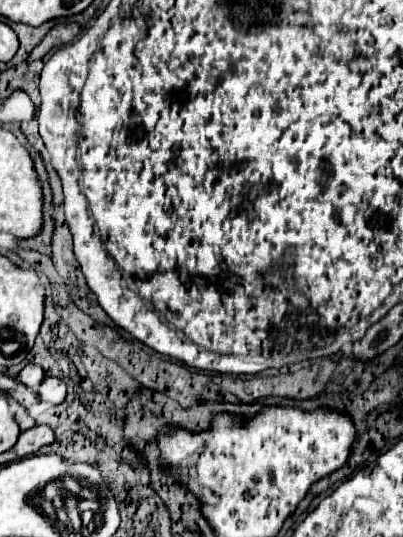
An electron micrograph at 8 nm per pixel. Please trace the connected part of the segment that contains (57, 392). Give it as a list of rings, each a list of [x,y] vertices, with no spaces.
[[[46,377],[38,387],[38,399],[50,405],[62,403],[64,397],[66,397],[66,383],[56,377]]]

